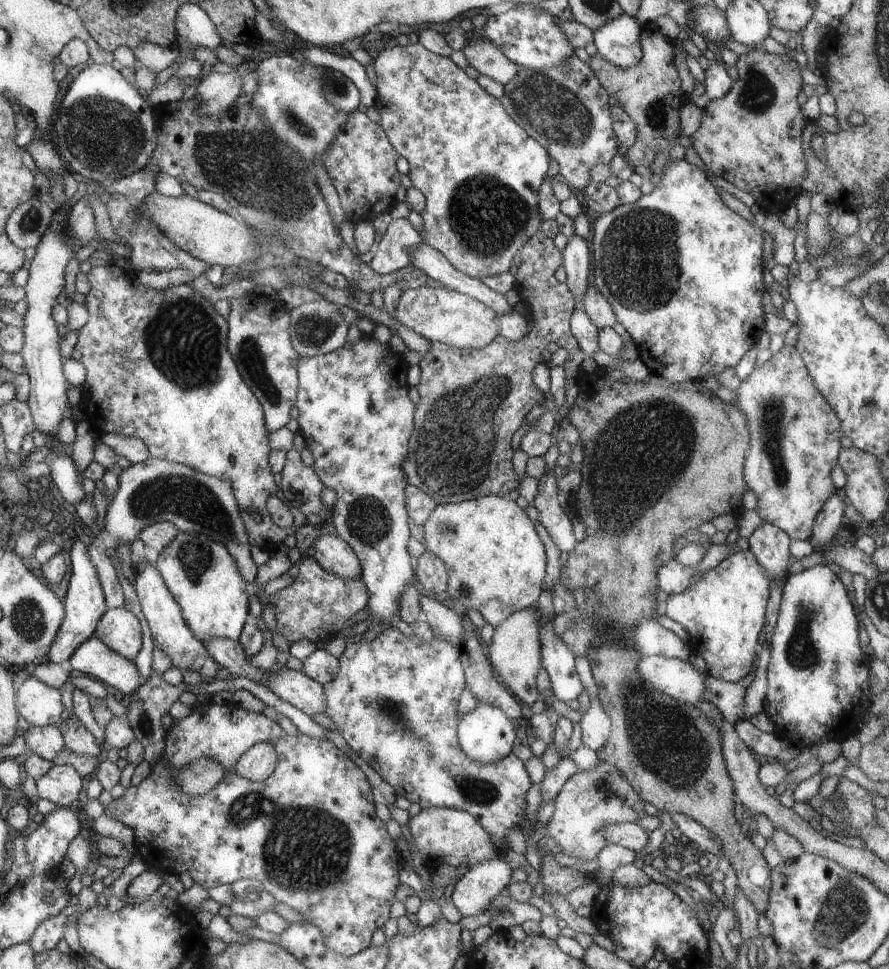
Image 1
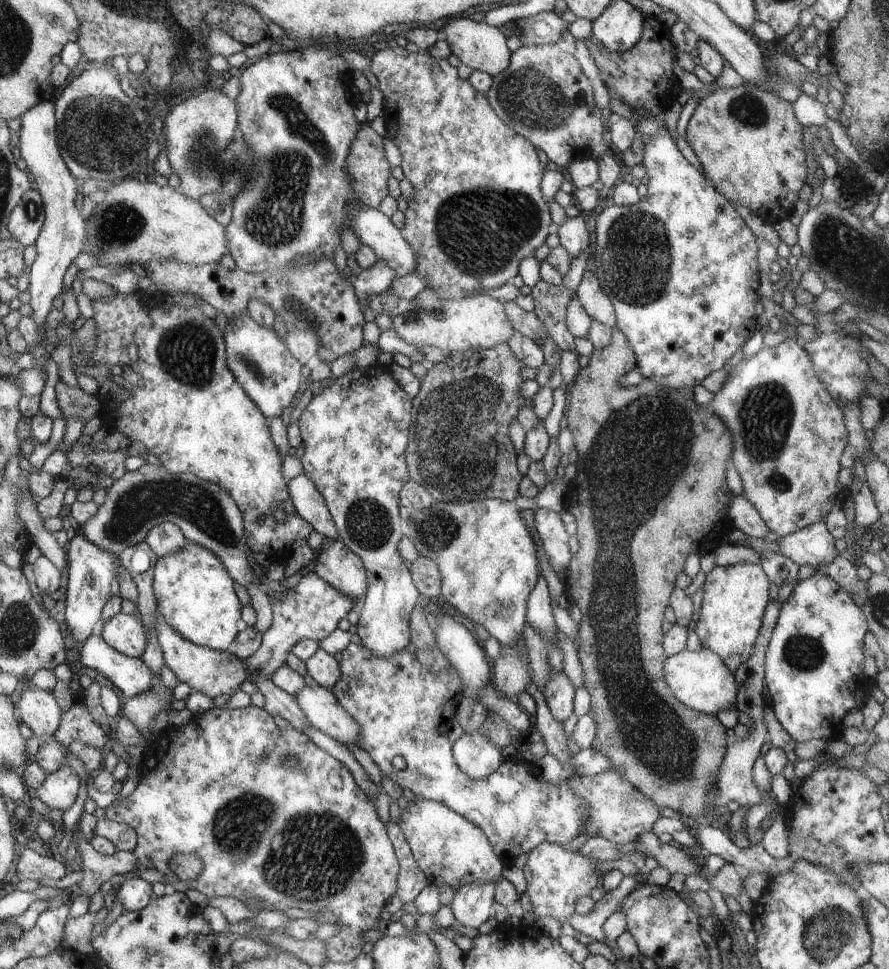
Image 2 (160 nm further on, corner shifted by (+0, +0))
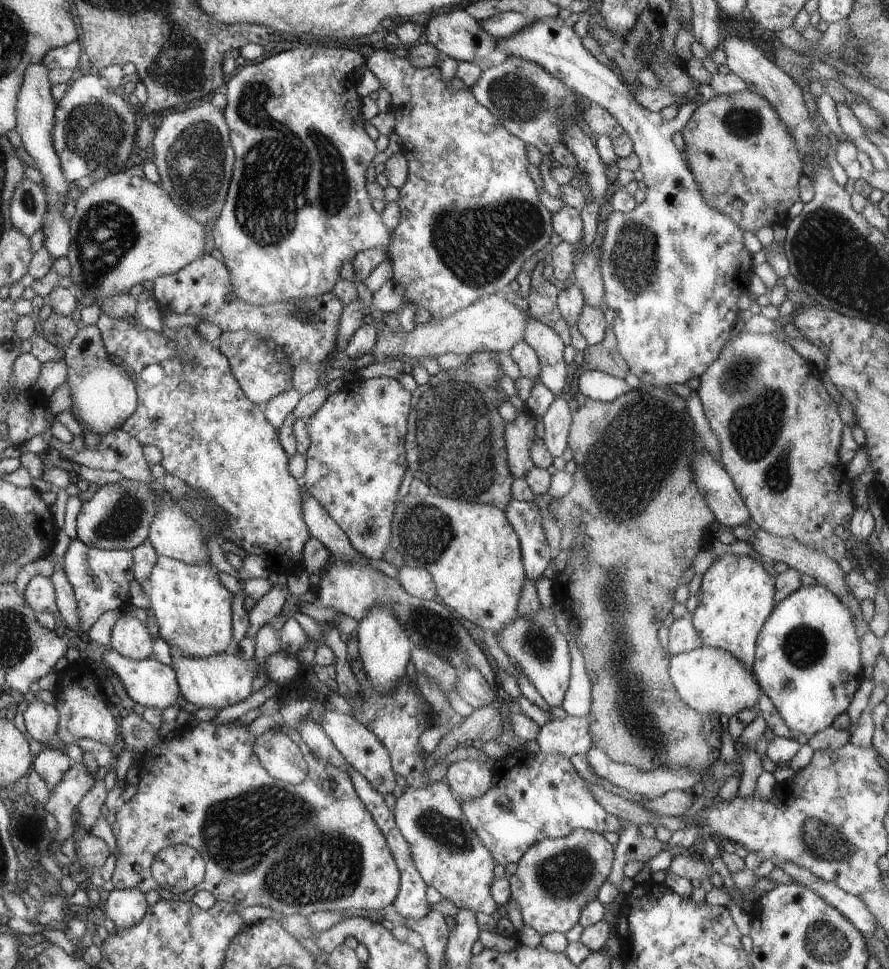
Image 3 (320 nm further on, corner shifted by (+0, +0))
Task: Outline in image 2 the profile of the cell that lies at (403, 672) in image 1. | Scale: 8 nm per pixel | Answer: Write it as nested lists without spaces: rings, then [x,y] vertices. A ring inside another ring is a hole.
[[[350,643],[341,653],[341,675],[332,691],[339,699],[340,706],[359,722],[362,730],[359,746],[370,754],[379,766],[382,776],[392,778],[400,786],[412,790],[416,796],[444,803],[472,824],[479,826],[504,866],[513,866],[520,854],[529,853],[541,842],[563,845],[583,832],[583,827],[589,822],[589,812],[581,796],[567,783],[565,777],[554,785],[546,782],[537,764],[529,765],[511,758],[504,758],[496,772],[480,780],[468,776],[458,766],[456,758],[452,758],[452,744],[446,736],[454,724],[456,706],[463,697],[462,679],[453,665],[448,673],[436,673],[422,666],[418,658],[407,649],[394,653],[390,658],[382,658],[364,645],[355,643]],[[396,756],[404,758],[406,766],[403,770],[392,765]]]

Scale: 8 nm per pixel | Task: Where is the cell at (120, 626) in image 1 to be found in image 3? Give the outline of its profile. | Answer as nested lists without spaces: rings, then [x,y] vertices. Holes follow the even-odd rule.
[[[122,614],[112,627],[110,648],[126,658],[141,661],[152,654],[152,638],[140,620],[132,614]]]

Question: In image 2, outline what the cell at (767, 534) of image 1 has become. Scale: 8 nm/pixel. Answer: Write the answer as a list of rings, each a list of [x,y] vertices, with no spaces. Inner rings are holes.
[[[732,493],[727,515],[732,527],[739,528],[746,536],[764,538],[770,532],[756,507],[744,495]]]

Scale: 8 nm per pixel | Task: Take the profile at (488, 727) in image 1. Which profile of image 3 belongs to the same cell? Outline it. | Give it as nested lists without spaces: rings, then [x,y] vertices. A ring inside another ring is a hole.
[[[470,759],[452,763],[444,781],[458,802],[482,796],[492,786],[492,769],[481,761]]]

